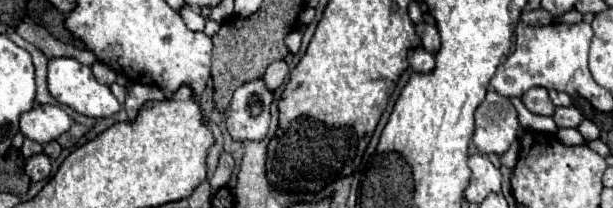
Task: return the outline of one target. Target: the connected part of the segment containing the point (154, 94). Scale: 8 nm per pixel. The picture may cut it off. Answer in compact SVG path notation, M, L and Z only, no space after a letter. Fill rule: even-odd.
M135 84L129 88L127 100L125 100L125 110L127 110L127 116L131 122L137 118L139 108L149 100L165 100L165 94L157 86L147 86L147 84Z

